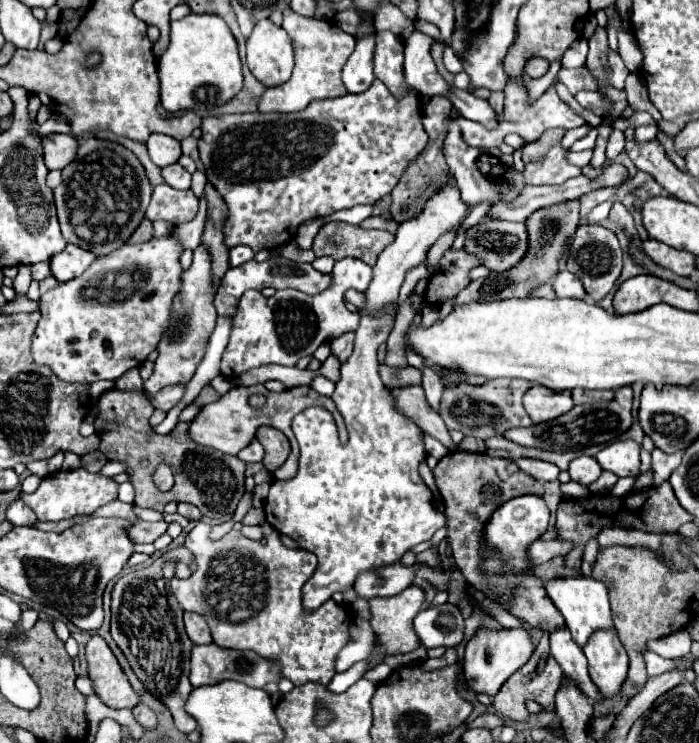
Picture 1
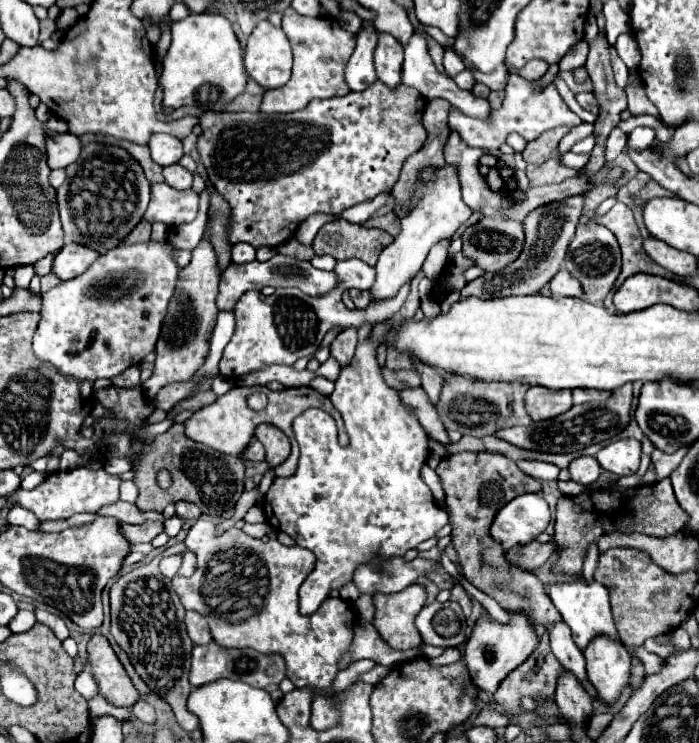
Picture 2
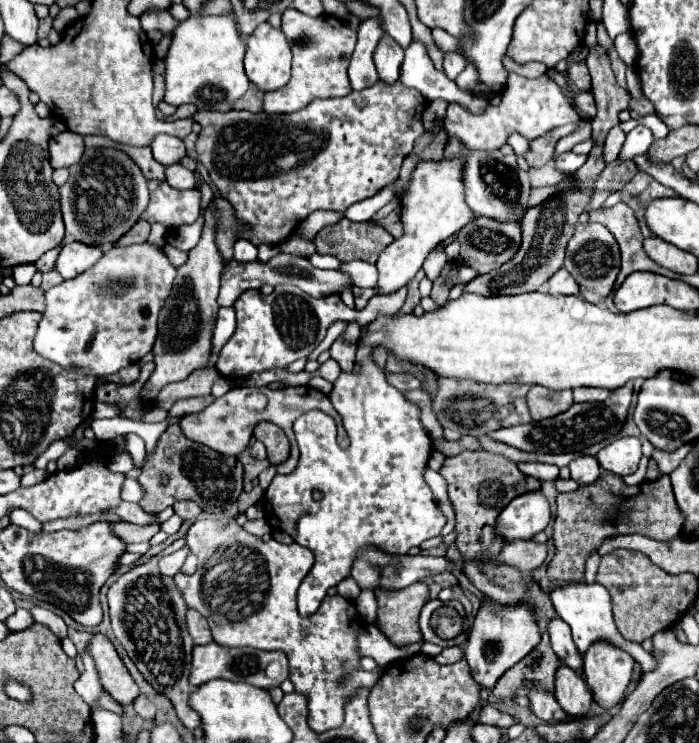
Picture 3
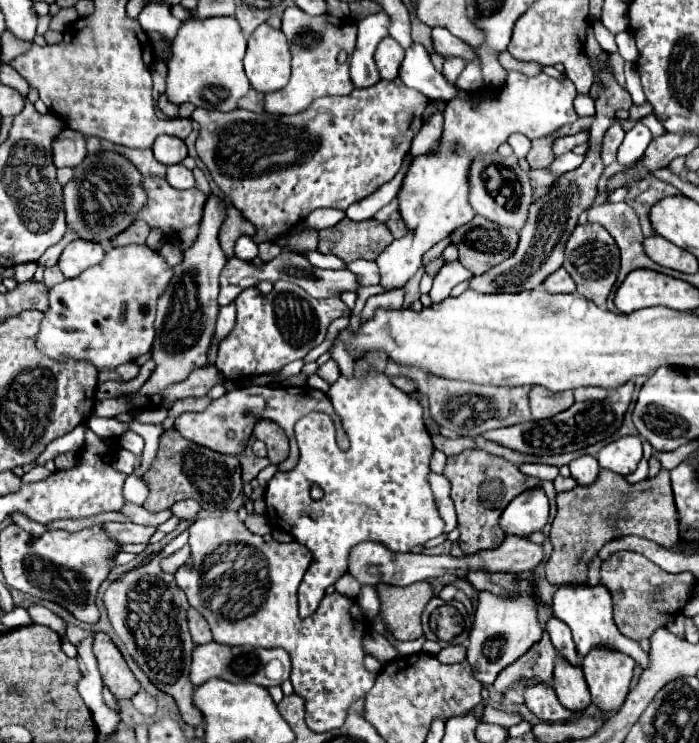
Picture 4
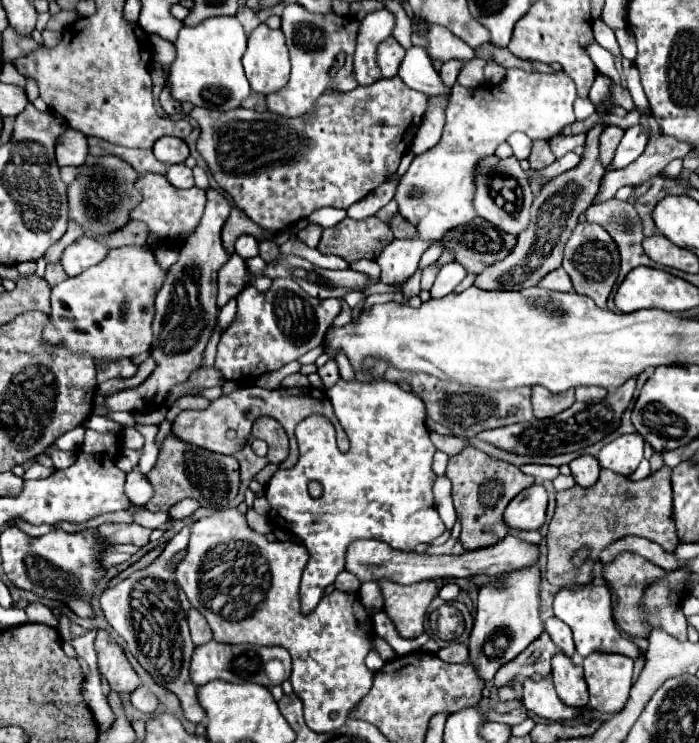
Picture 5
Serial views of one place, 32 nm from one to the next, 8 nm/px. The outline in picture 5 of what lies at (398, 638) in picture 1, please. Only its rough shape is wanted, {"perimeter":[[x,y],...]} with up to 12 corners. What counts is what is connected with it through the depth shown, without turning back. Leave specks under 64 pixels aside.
{"perimeter":[[382,580],[384,612],[400,636],[424,634],[436,580],[410,586]]}

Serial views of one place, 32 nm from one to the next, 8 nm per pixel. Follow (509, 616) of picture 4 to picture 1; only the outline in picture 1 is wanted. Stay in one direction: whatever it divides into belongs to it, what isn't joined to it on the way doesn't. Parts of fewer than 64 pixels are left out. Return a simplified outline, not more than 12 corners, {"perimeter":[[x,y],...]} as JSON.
{"perimeter":[[528,624],[480,626],[464,654],[472,690],[494,696],[528,662]]}

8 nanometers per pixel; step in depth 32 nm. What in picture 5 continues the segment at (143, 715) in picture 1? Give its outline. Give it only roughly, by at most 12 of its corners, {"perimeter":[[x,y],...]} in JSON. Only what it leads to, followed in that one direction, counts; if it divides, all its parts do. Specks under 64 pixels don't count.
{"perimeter":[[148,686],[136,688],[130,702],[136,710],[152,714],[158,706]]}

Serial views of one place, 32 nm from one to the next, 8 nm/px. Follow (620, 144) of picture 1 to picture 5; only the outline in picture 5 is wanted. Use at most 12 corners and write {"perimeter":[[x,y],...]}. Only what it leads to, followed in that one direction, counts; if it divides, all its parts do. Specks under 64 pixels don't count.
{"perimeter":[[608,126],[600,134],[600,162],[612,162],[624,130]]}

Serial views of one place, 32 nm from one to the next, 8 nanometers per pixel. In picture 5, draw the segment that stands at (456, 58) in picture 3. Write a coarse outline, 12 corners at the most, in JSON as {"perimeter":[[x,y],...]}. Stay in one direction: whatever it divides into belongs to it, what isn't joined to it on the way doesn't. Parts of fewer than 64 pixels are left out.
{"perimeter":[[450,60],[442,66],[442,80],[448,88],[454,86],[462,70],[460,60]]}

